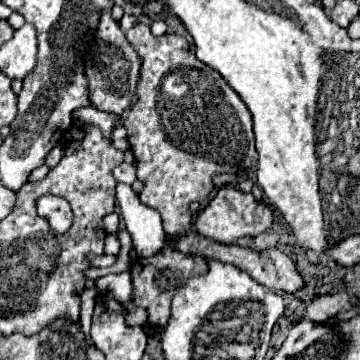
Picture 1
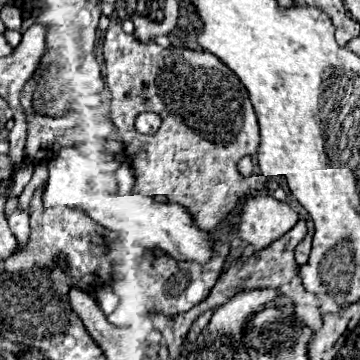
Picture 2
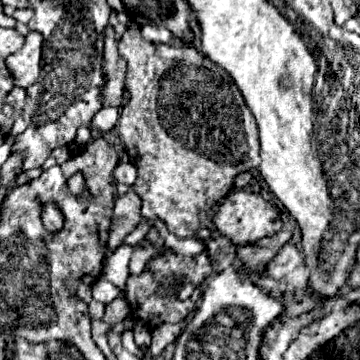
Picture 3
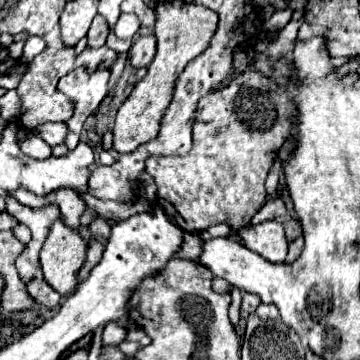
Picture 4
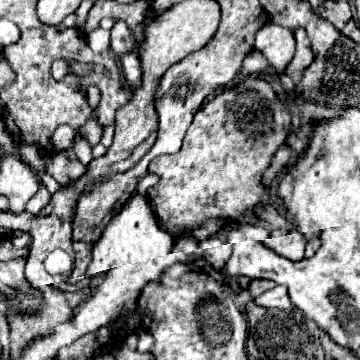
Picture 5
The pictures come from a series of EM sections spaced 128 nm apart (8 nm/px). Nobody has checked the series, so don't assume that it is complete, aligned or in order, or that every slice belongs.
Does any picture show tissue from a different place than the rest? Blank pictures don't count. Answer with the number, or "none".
none

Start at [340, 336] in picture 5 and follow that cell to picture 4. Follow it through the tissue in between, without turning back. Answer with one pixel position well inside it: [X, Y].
[349, 178]

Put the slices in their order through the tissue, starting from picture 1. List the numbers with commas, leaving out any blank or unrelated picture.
1, 3, 2, 4, 5

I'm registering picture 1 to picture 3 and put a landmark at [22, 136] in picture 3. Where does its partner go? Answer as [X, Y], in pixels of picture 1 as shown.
[17, 142]

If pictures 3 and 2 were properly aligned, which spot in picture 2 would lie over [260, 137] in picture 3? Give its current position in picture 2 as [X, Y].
[251, 124]

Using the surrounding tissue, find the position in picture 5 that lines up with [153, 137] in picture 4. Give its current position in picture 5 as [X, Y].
[148, 137]

